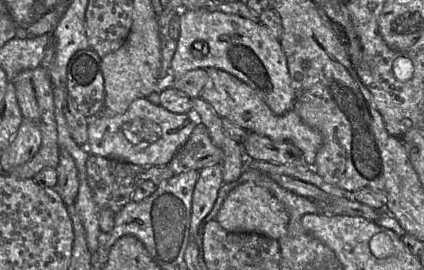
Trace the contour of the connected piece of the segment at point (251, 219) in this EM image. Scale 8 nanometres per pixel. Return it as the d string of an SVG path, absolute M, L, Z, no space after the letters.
M245 182L230 191L215 220L229 232L255 233L278 240L287 232L289 215L269 190L253 182Z

